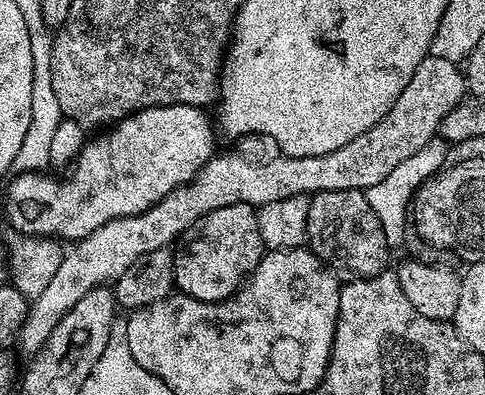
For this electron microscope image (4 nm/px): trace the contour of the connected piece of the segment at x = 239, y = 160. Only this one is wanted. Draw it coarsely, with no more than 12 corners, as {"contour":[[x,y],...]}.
{"contour":[[430,53],[367,133],[319,157],[214,154],[189,183],[64,252],[16,346],[223,205],[383,181],[467,95]]}

